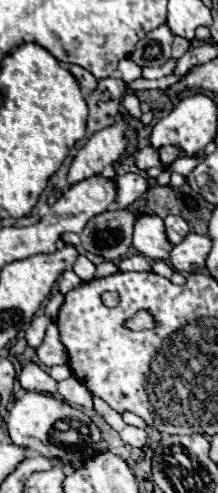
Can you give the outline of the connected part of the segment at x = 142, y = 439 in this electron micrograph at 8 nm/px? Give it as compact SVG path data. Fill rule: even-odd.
M127 426L127 428L121 432L121 440L123 440L125 444L129 444L129 446L141 448L141 446L147 444L147 432L145 432L145 430L139 430L139 428L135 428L135 426Z

